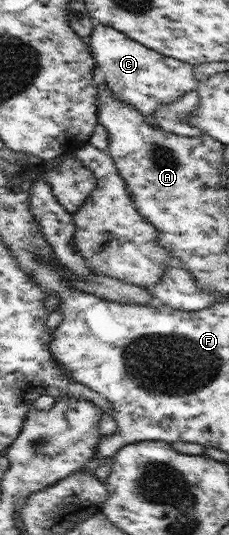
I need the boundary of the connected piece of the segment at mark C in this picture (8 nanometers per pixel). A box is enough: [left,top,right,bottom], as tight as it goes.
[90,24,198,126]

